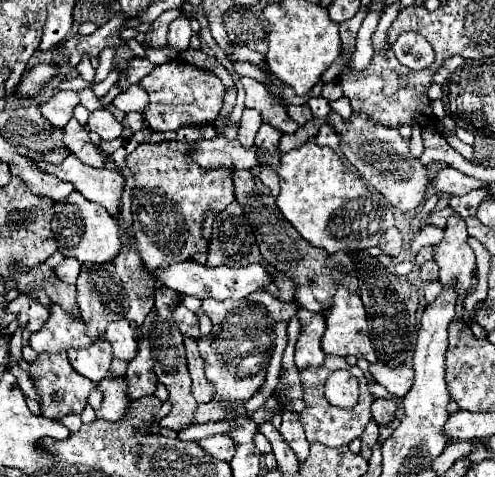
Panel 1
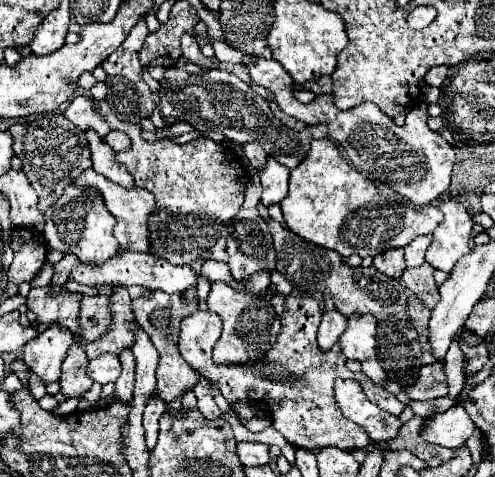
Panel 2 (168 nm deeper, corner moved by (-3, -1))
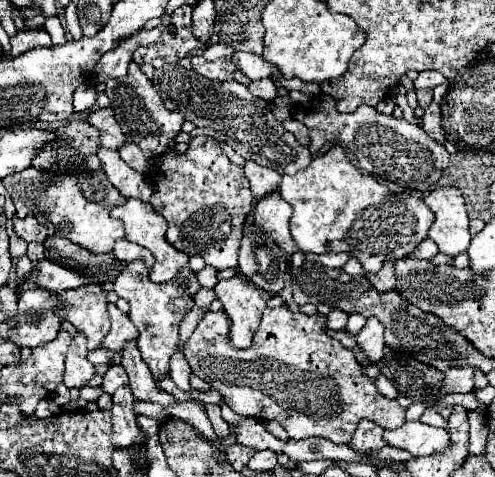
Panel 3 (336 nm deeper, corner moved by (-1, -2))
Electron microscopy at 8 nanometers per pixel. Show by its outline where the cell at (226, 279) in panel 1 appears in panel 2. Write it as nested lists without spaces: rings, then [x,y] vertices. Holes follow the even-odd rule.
[[[124,251],[124,253],[114,255],[112,259],[100,263],[100,265],[78,261],[72,267],[68,279],[76,281],[80,285],[88,285],[88,287],[96,287],[96,285],[120,285],[120,287],[140,285],[146,289],[162,289],[164,293],[176,293],[176,291],[188,289],[190,285],[196,285],[200,275],[196,275],[188,265],[172,265],[170,261],[164,261],[162,257],[152,257],[152,253]]]

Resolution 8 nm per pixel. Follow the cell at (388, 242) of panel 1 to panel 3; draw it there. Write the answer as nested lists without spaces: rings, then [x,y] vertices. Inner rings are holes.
[[[394,258],[386,260],[382,270],[374,272],[374,274],[366,274],[368,282],[378,290],[378,292],[386,292],[386,290],[392,290],[396,286],[396,274],[394,274]]]

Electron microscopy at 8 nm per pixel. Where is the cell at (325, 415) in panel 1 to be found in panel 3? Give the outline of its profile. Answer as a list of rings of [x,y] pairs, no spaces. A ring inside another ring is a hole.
[[[288,306],[266,308],[262,314],[262,326],[254,336],[252,346],[246,350],[236,350],[228,344],[228,326],[230,320],[224,312],[206,312],[184,344],[184,358],[192,372],[216,388],[222,394],[222,400],[236,414],[276,420],[294,440],[322,436],[334,444],[350,444],[360,418],[370,418],[382,428],[398,428],[404,422],[406,408],[402,408],[396,400],[380,396],[372,378],[362,374],[362,366],[354,358],[352,350],[344,348],[336,338],[324,334],[326,316],[292,312]]]

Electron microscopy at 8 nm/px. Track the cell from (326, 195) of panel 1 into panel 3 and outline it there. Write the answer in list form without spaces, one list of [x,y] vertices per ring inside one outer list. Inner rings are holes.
[[[332,146],[326,154],[316,156],[306,170],[298,170],[294,176],[282,176],[280,182],[282,198],[294,208],[290,218],[290,234],[294,242],[304,252],[312,254],[348,252],[362,262],[366,272],[376,272],[388,258],[402,258],[410,254],[428,236],[428,228],[434,222],[434,212],[422,202],[422,198],[404,192],[410,190],[392,182],[380,182],[370,174],[362,174],[340,146]]]

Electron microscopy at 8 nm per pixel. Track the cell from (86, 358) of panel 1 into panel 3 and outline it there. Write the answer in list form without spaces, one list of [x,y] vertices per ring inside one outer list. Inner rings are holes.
[[[110,364],[106,374],[104,374],[104,382],[102,382],[102,390],[106,394],[114,394],[116,388],[124,386],[126,384],[126,370],[120,366],[120,364]]]

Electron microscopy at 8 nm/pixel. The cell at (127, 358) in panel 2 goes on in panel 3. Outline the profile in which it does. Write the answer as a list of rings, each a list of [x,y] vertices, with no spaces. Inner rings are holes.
[[[122,386],[122,390],[116,390],[114,396],[114,406],[112,406],[112,422],[114,422],[114,434],[112,434],[112,444],[114,448],[128,448],[132,444],[144,446],[146,438],[138,430],[136,416],[134,416],[134,396],[130,394],[130,386]]]

